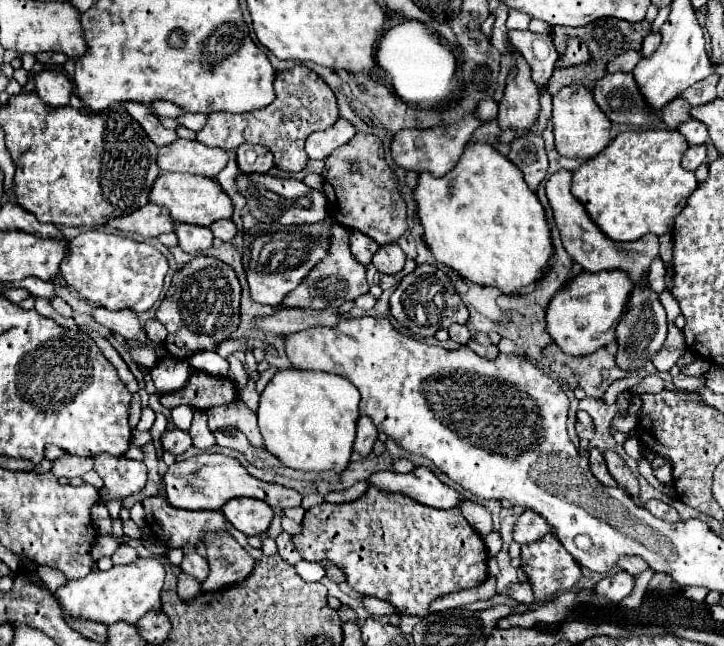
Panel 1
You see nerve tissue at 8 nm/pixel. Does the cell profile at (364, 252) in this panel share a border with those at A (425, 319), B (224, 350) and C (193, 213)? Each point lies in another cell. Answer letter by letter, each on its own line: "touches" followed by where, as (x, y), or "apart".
A: apart
B: apart
C: apart

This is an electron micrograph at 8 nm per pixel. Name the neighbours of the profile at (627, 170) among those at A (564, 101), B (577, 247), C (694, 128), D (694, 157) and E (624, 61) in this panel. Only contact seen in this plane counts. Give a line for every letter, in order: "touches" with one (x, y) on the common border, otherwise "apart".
A: touches (598, 154)
B: touches (596, 223)
C: touches (684, 137)
D: touches (682, 158)
E: apart

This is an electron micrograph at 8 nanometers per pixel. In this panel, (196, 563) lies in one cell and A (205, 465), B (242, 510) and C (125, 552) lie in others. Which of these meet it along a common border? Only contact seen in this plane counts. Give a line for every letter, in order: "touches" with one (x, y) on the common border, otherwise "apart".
A: apart
B: apart
C: apart

